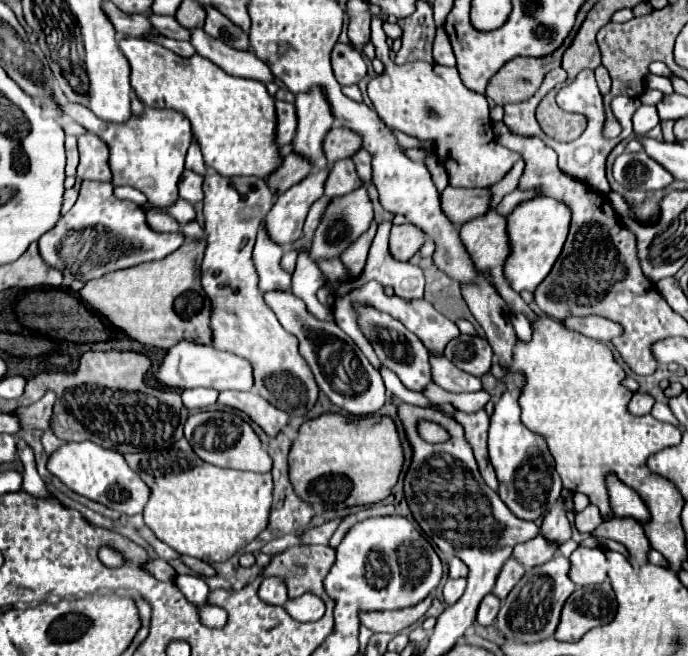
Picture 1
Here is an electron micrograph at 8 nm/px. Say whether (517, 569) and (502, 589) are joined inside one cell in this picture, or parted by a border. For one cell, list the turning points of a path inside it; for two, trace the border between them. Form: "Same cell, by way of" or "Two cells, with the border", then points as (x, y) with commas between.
Same cell, by way of (509, 567)

